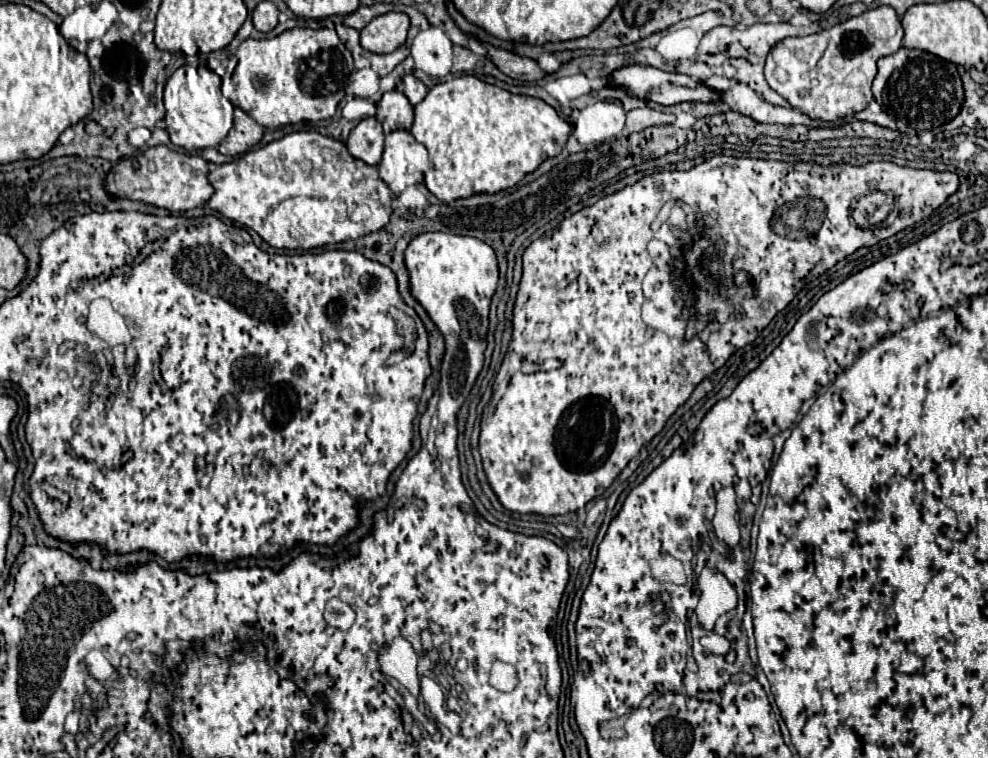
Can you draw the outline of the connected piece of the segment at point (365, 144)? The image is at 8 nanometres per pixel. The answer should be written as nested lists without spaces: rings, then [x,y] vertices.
[[[375,117],[361,119],[359,125],[351,131],[347,139],[347,149],[355,159],[365,161],[367,165],[377,165],[383,155],[385,133],[381,123]]]

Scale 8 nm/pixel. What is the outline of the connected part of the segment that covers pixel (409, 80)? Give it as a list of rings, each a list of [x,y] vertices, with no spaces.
[[[405,75],[403,77],[403,93],[407,95],[407,99],[411,101],[411,105],[417,105],[425,99],[427,95],[427,87],[413,75]]]

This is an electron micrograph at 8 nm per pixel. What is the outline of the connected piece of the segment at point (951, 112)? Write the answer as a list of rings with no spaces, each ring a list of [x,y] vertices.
[[[905,49],[881,57],[877,61],[877,77],[873,79],[873,97],[885,113],[907,123],[915,131],[941,127],[955,119],[963,107],[963,85],[957,65],[943,61],[931,53]]]

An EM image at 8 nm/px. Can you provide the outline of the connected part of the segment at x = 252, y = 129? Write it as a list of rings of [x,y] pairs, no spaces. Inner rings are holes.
[[[235,109],[233,128],[219,145],[223,155],[239,155],[253,149],[263,137],[263,127],[245,111]]]

